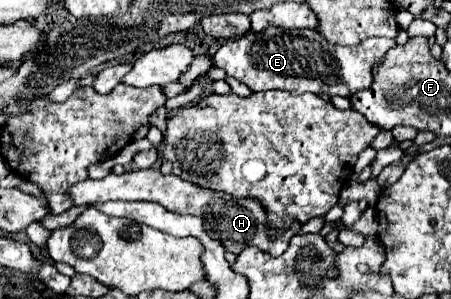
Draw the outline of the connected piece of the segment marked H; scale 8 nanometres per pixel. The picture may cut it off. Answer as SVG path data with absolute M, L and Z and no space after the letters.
M137 170L137 172L125 172L121 176L109 174L101 180L85 180L71 188L71 196L75 204L93 204L93 202L107 202L107 200L147 200L147 202L159 202L167 210L179 212L179 214L195 214L201 216L205 222L205 230L211 238L219 240L225 250L233 254L241 254L247 246L257 246L263 252L269 252L271 256L279 256L287 250L291 236L299 232L299 224L291 224L287 232L279 236L267 236L267 210L259 200L251 198L233 198L225 192L211 192L211 188L199 188L197 184L187 184L187 180L179 180L175 174L161 174L157 170Z

